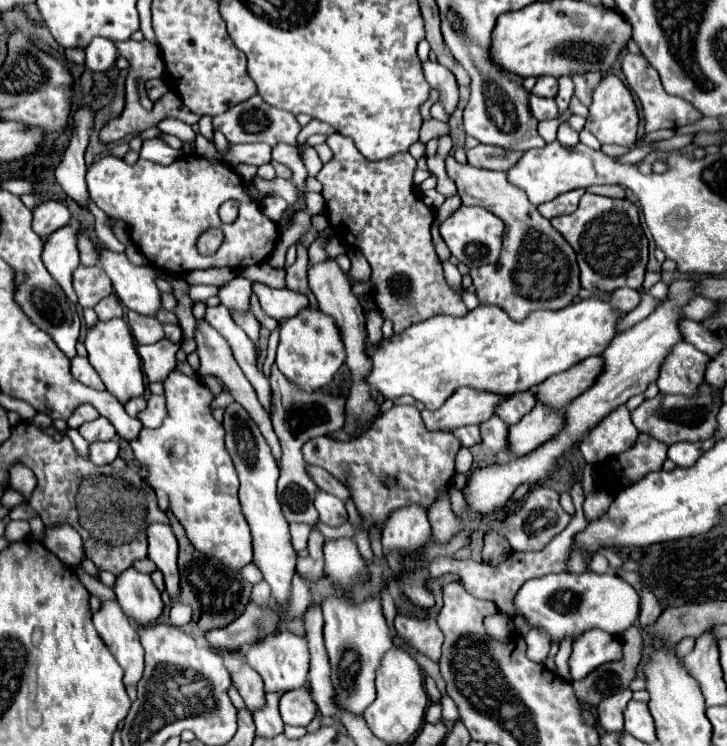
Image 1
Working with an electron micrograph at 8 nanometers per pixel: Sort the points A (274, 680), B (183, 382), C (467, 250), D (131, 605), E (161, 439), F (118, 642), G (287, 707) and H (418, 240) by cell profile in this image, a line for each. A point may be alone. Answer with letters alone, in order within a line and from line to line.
A
B E
C
D
F
G
H

